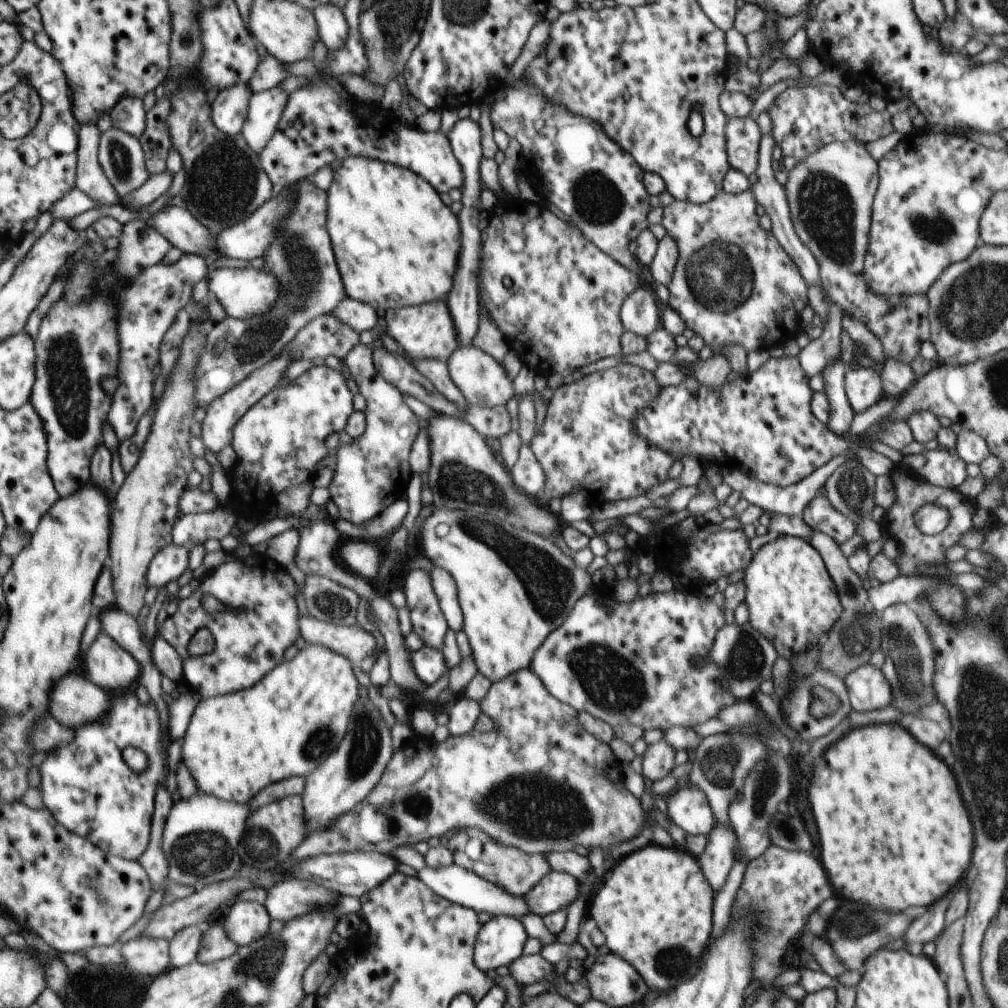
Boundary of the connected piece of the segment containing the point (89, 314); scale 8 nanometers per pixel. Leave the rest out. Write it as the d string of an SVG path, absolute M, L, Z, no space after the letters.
M102 286L96 298L88 298L82 304L74 304L74 299L62 296L42 320L36 336L36 382L31 398L37 414L46 418L45 434L50 434L50 475L60 497L73 496L82 485L92 481L92 459L98 446L104 442L102 428L112 408L108 382L116 378L120 360L114 326L114 302L108 298L106 286Z

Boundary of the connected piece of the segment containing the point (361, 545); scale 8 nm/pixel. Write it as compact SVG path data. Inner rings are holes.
M348 542L344 546L339 547L339 560L344 564L348 572L368 580L368 578L376 578L378 576L378 564L380 564L380 554L378 548L370 542Z

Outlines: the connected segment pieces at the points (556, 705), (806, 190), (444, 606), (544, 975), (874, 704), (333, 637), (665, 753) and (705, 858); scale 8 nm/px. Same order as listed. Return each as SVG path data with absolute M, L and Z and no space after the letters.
M521 669L516 673L511 673L508 677L502 678L500 681L494 681L490 690L484 699L479 703L482 713L488 715L490 720L496 725L496 730L492 732L476 732L471 731L466 735L459 735L456 737L449 737L445 742L433 743L430 739L415 738L410 742L407 742L400 749L393 752L392 759L388 762L385 769L384 776L377 783L373 792L376 792L376 796L380 796L382 800L388 798L392 802L392 784L398 786L398 780L402 778L404 782L408 782L408 778L422 778L432 766L434 768L440 768L440 782L446 786L446 782L450 786L454 786L454 804L450 804L450 808L456 810L455 821L460 824L454 828L464 829L478 828L483 832L486 832L491 838L494 838L497 842L504 844L505 846L517 847L527 854L548 854L550 852L567 852L574 851L576 846L590 846L597 850L606 852L606 848L611 844L616 844L618 840L620 842L628 841L637 836L641 829L646 825L653 824L653 820L658 821L665 830L667 830L668 824L671 822L668 816L665 816L661 811L652 810L648 817L644 816L644 810L641 807L640 799L635 798L627 789L624 782L622 768L623 765L618 762L614 757L609 744L605 744L597 740L592 734L579 724L577 720L577 711L568 704L559 702L550 692L546 691L546 688L542 685L542 682L529 670Z
M854 140L839 142L825 145L818 151L814 152L811 156L808 156L805 160L798 161L796 166L792 170L788 171L788 182L783 186L785 189L785 194L787 197L787 202L789 205L789 210L791 213L792 223L794 226L794 231L796 235L800 238L800 241L812 252L816 262L818 262L819 276L821 277L821 286L825 291L825 294L830 298L832 303L835 303L845 315L856 316L856 318L862 321L870 332L880 341L882 348L884 349L884 357L886 359L893 359L899 361L900 363L905 363L910 365L914 358L921 352L922 344L931 338L931 320L930 320L930 304L927 298L927 294L914 294L914 295L903 295L896 296L892 295L886 297L884 295L875 294L865 282L863 276L863 267L865 264L865 255L867 252L867 245L869 242L869 231L871 228L871 213L873 199L879 184L879 171L876 160L868 154L866 150L866 144L860 143Z
M442 568L429 570L432 589L438 600L447 626L455 633L463 628L463 613L457 598L457 587L452 576Z
M540 953L522 956L509 965L511 976L522 985L551 980L555 976L555 966L547 962Z
M870 663L850 672L844 682L855 712L866 713L890 705L892 692L889 683L881 670Z
M299 616L298 627L306 644L330 648L355 665L360 665L366 656L379 651L374 636L357 625L343 626L310 616Z
M664 738L656 744L648 745L643 754L642 775L653 782L669 776L675 767L675 752L676 750L667 744Z
M718 823L708 834L708 844L697 859L705 878L714 890L721 890L735 864L737 837L732 824Z

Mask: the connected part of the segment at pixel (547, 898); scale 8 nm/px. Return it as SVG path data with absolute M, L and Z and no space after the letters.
M551 871L525 897L528 911L542 918L566 909L579 896L579 882L568 874Z

